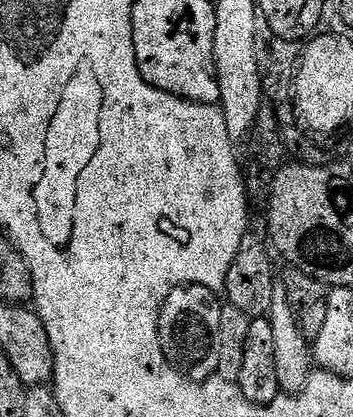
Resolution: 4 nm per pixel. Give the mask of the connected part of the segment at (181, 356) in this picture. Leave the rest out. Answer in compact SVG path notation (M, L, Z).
M205 285L176 287L161 307L161 316L157 322L157 340L170 363L182 373L187 373L194 383L204 383L214 378L217 366L221 363L221 307L213 303L210 288Z

